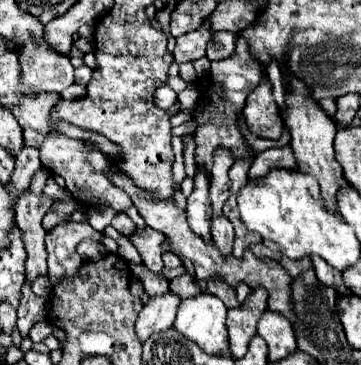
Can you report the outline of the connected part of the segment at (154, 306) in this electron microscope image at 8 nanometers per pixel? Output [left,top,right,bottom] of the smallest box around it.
[136,291,180,341]

